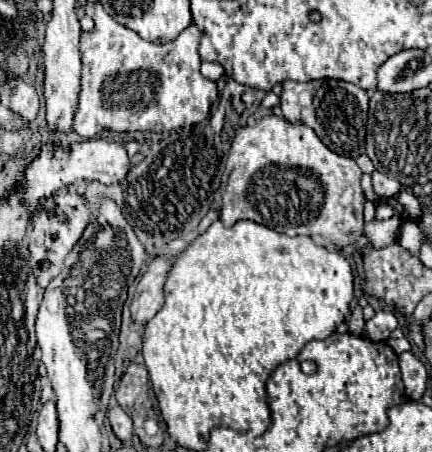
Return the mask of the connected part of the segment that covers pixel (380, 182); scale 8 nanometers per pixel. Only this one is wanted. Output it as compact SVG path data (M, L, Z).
M375 172L373 174L373 192L379 196L379 198L393 198L397 196L401 184L395 180L395 178L389 178L387 174L381 174L381 172Z

